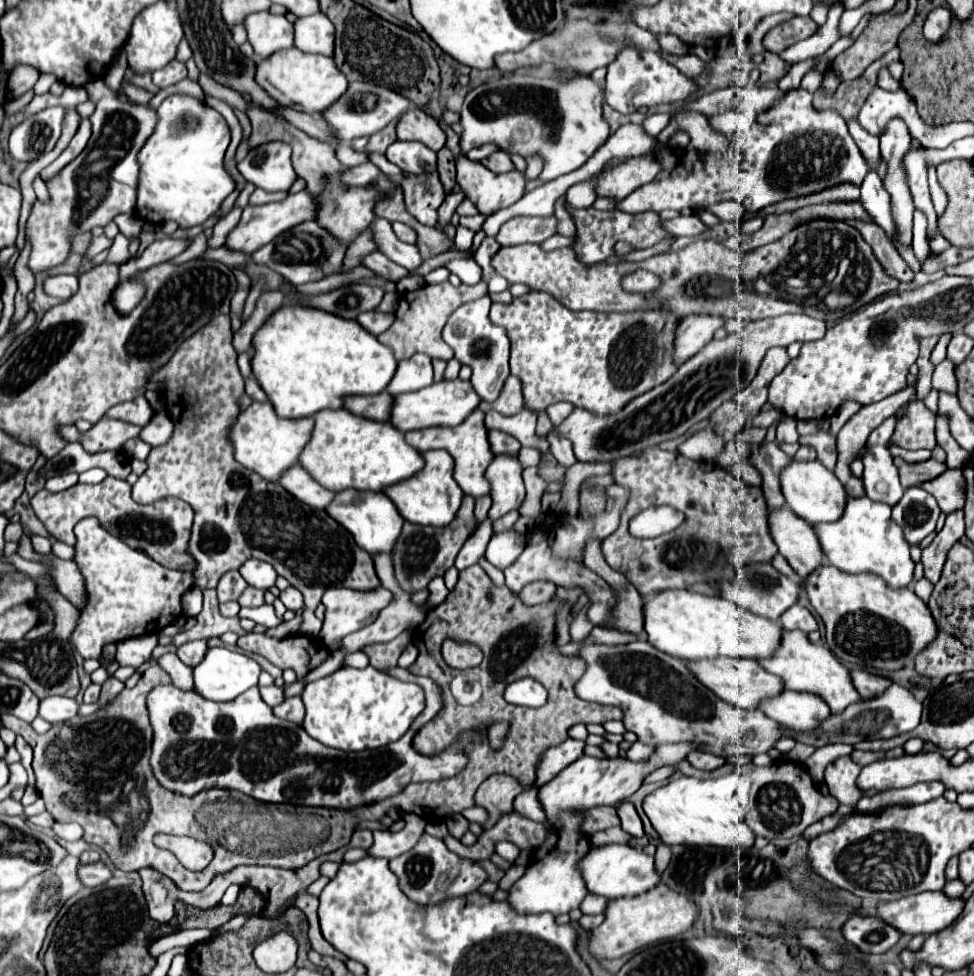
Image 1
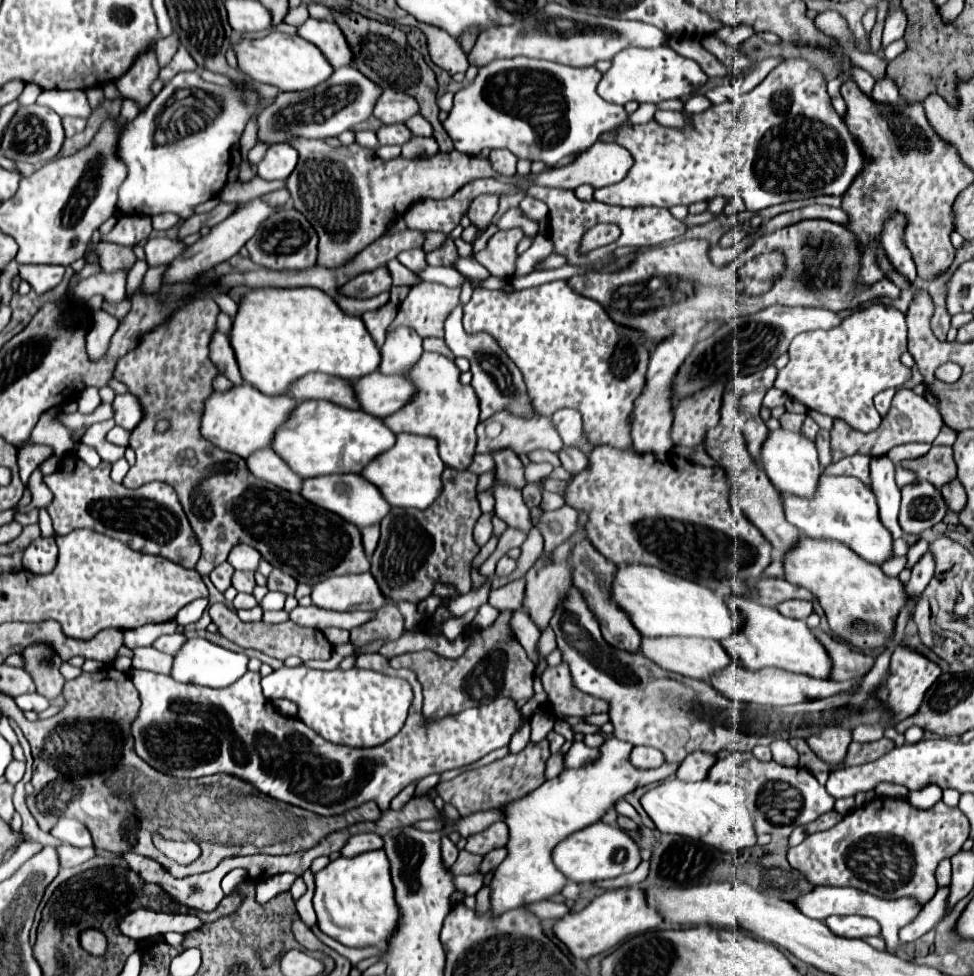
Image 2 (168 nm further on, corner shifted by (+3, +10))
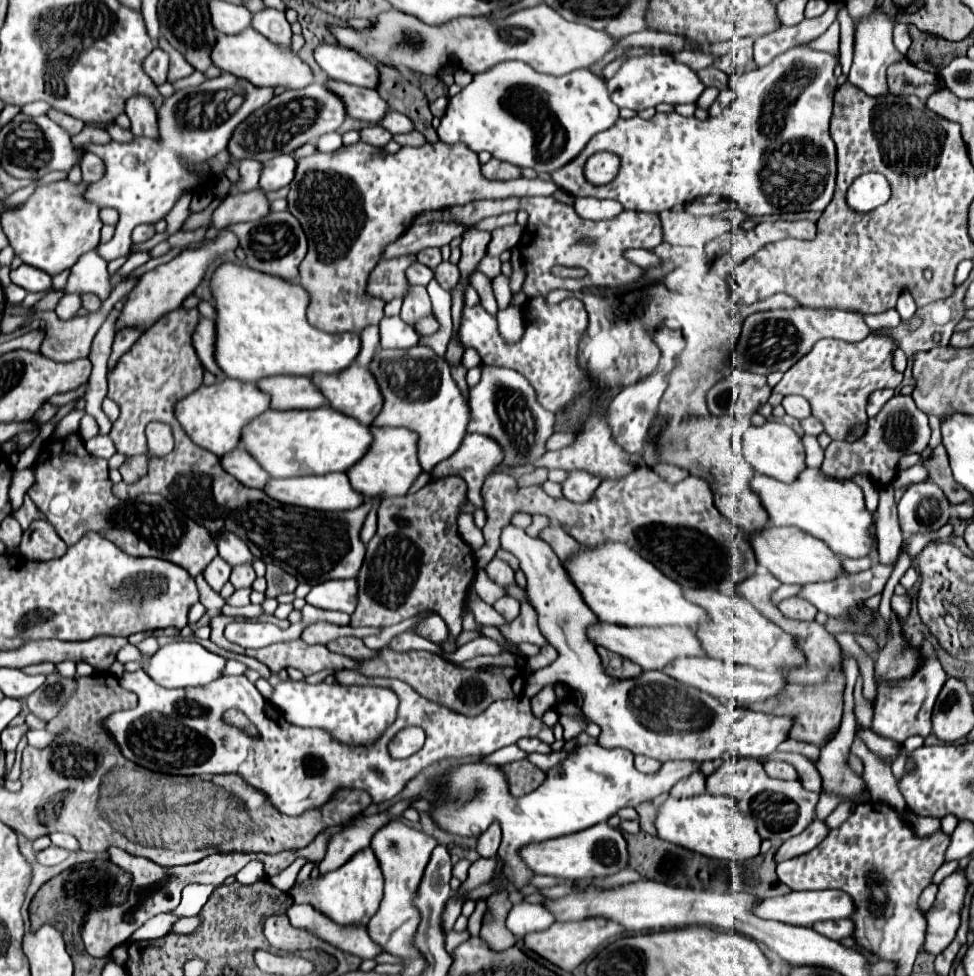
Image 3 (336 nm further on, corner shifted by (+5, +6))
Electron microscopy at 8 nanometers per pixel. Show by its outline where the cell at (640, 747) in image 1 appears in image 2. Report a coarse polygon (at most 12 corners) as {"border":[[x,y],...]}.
{"border":[[633,745],[563,771],[505,807],[509,855],[491,909],[549,901],[567,885],[553,849],[617,799],[679,765],[633,769]]}

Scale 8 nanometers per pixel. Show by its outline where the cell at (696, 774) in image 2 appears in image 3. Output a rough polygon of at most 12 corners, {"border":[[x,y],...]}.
{"border":[[695,771],[675,783],[671,797],[685,799],[705,793],[705,775]]}

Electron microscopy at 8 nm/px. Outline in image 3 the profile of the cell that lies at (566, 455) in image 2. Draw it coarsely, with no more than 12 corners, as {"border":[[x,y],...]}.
{"border":[[569,471],[563,495],[575,503],[591,501],[597,477]]}

